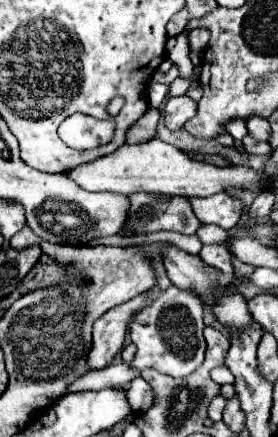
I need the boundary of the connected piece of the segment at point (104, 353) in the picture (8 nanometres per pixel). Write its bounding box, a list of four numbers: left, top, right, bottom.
[90,289,152,369]

